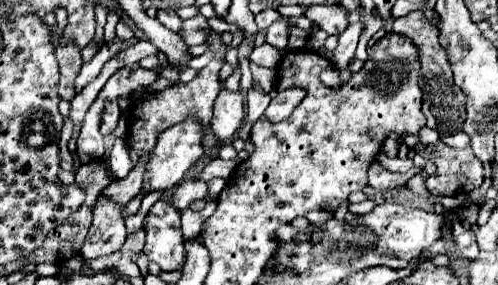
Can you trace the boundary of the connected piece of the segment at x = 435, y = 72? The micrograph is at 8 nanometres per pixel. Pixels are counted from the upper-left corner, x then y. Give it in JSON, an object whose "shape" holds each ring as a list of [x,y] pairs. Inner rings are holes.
{"shape":[[[410,12],[408,16],[394,20],[394,32],[410,38],[420,52],[418,86],[422,90],[422,112],[426,116],[426,126],[436,130],[440,136],[462,130],[462,124],[466,120],[466,100],[460,88],[456,84],[452,86],[452,70],[446,60],[446,52],[438,42],[438,28],[434,24],[428,24],[422,12]]]}

